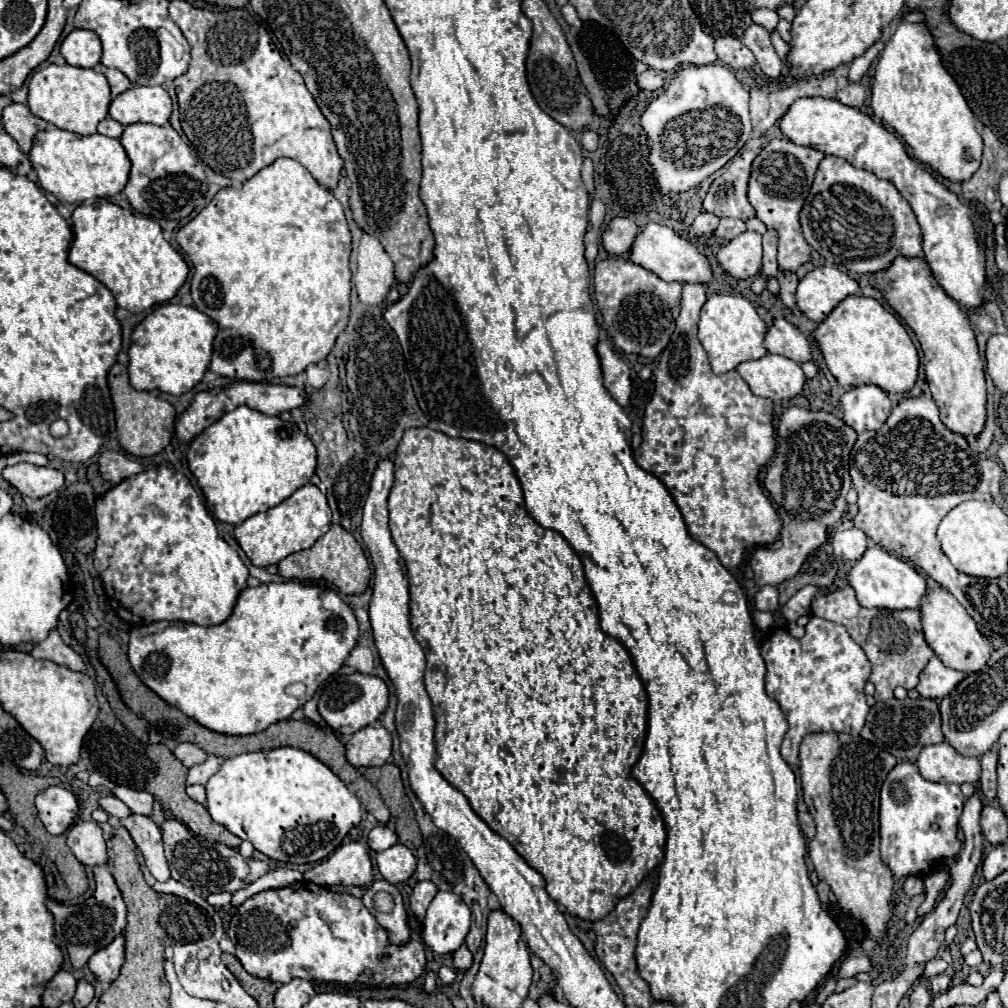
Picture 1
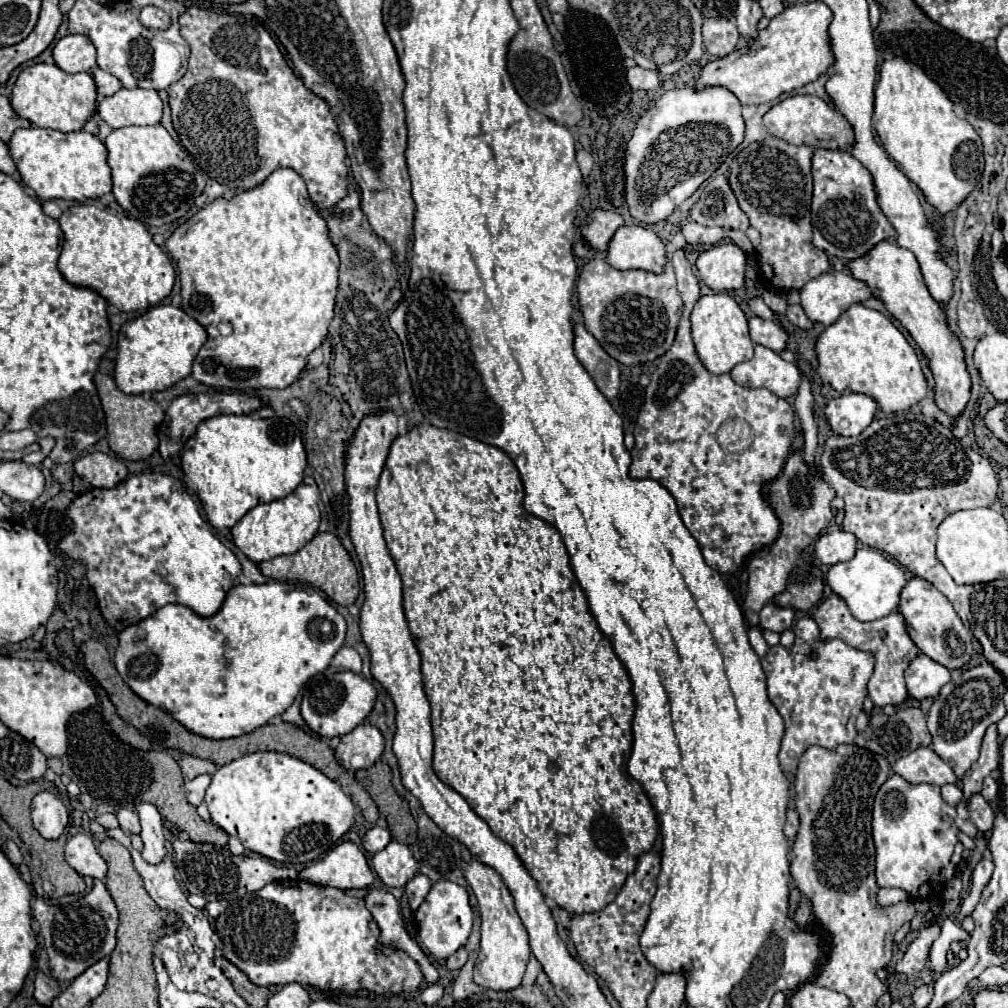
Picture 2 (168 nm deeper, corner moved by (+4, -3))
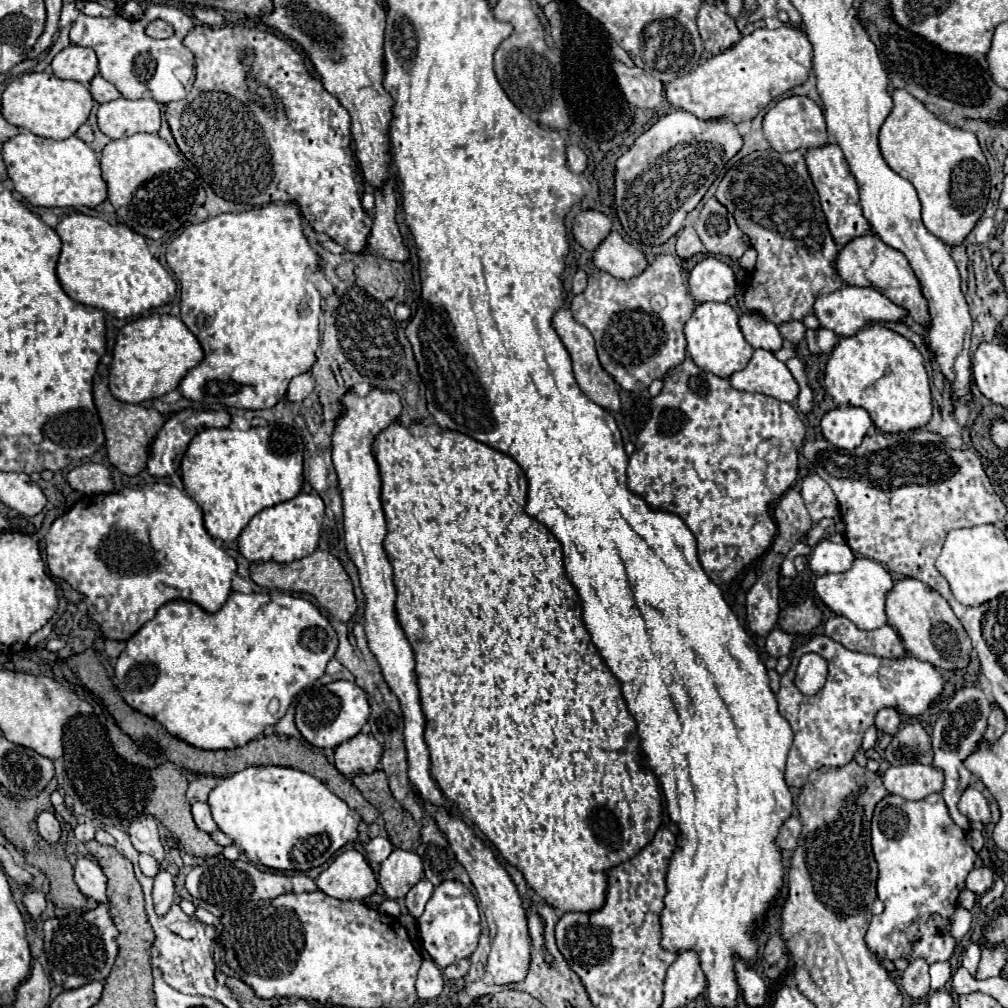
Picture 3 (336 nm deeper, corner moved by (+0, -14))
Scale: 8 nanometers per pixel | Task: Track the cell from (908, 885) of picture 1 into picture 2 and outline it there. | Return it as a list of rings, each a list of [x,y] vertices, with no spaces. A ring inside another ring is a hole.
[[[880,888],[878,900],[880,902],[902,902],[902,900],[910,900],[910,896],[900,888]]]

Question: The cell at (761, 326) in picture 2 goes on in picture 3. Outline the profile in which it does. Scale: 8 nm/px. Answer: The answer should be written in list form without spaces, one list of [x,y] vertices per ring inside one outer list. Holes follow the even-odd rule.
[[[742,313],[738,319],[738,325],[744,333],[744,339],[754,349],[766,349],[766,351],[778,351],[782,347],[782,335],[778,327],[762,317],[760,313]]]

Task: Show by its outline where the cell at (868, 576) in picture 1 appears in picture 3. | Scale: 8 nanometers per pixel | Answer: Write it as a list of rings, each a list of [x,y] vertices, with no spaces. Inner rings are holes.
[[[856,557],[848,571],[818,577],[814,583],[814,591],[830,611],[834,611],[836,615],[848,617],[856,627],[878,629],[878,627],[886,625],[884,601],[886,601],[886,593],[892,589],[892,585],[894,585],[894,581],[892,581],[890,573],[884,569],[884,565],[880,565],[878,561],[868,559],[868,557]]]

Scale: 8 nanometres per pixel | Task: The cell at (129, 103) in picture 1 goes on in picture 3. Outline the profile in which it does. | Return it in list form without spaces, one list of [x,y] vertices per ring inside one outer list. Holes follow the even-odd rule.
[[[116,99],[102,103],[98,109],[98,127],[110,139],[134,133],[158,133],[160,105],[154,99]]]

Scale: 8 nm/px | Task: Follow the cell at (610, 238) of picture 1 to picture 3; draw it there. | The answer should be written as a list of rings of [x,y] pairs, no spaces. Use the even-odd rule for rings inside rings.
[[[592,209],[580,211],[572,223],[574,239],[588,251],[594,251],[610,229],[612,229],[612,221],[604,213]]]

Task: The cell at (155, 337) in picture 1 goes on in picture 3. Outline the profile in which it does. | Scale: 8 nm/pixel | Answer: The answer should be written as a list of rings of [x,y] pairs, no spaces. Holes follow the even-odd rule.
[[[152,313],[148,317],[140,317],[134,319],[130,323],[126,323],[118,337],[116,337],[116,345],[114,345],[114,353],[112,353],[112,365],[110,365],[110,377],[108,377],[108,387],[112,391],[112,395],[124,403],[142,403],[146,399],[158,399],[164,393],[170,393],[178,387],[180,379],[202,361],[204,353],[202,347],[198,343],[198,339],[188,331],[188,327],[182,323],[182,319],[172,317],[172,315],[158,315]]]

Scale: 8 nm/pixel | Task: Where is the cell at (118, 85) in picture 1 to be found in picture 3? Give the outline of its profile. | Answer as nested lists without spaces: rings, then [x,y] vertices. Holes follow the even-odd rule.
[[[96,75],[90,81],[90,93],[98,103],[108,103],[108,101],[114,101],[120,97],[120,91],[112,83],[108,83],[102,75]]]

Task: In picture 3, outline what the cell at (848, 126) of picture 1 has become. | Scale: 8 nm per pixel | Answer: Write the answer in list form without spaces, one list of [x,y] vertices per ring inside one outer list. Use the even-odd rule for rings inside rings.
[[[790,95],[778,101],[768,113],[764,115],[764,137],[768,139],[770,147],[778,153],[786,151],[808,151],[812,147],[822,147],[828,143],[828,133],[826,133],[826,121],[822,115],[822,109],[806,95]]]

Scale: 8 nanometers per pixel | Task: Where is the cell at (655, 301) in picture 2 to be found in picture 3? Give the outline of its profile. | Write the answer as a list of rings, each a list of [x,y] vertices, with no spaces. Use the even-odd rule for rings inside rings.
[[[658,255],[640,275],[632,279],[616,279],[604,271],[594,271],[588,277],[586,289],[570,303],[574,319],[584,325],[596,341],[600,365],[624,391],[648,389],[654,379],[662,379],[670,369],[678,367],[686,359],[686,337],[682,329],[694,309],[696,303],[688,293],[686,279],[672,255]]]

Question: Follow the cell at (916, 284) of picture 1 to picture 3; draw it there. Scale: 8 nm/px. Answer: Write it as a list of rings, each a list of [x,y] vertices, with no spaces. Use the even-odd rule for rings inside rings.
[[[862,235],[848,241],[836,255],[834,267],[848,285],[874,287],[876,291],[886,295],[892,303],[904,307],[916,323],[928,327],[928,303],[924,303],[924,295],[920,295],[920,287],[916,287],[916,275],[912,275],[912,267],[908,267],[908,259],[900,251],[882,243],[876,235]]]

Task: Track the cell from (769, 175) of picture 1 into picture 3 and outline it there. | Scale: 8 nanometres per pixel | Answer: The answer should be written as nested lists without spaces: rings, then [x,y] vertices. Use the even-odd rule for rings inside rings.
[[[766,149],[766,151],[754,151],[742,157],[726,171],[714,197],[734,215],[736,225],[742,229],[742,233],[748,235],[752,249],[756,249],[758,253],[756,267],[752,271],[748,289],[744,293],[744,305],[748,311],[764,315],[774,325],[780,325],[792,319],[802,321],[806,315],[814,313],[814,301],[818,297],[844,287],[844,281],[836,277],[836,269],[834,269],[838,245],[834,243],[828,231],[828,223],[822,213],[814,183],[808,175],[802,151],[778,153],[772,149]]]

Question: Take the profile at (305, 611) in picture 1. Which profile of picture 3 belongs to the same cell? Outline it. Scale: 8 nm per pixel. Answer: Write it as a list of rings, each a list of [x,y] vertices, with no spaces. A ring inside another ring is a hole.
[[[234,591],[216,613],[208,613],[184,599],[162,605],[154,619],[144,623],[126,641],[126,649],[120,653],[114,673],[124,701],[132,709],[156,719],[174,737],[198,749],[230,750],[258,737],[264,727],[276,725],[297,694],[324,675],[326,663],[334,657],[336,647],[336,631],[310,601],[280,591],[278,595],[246,595]]]

